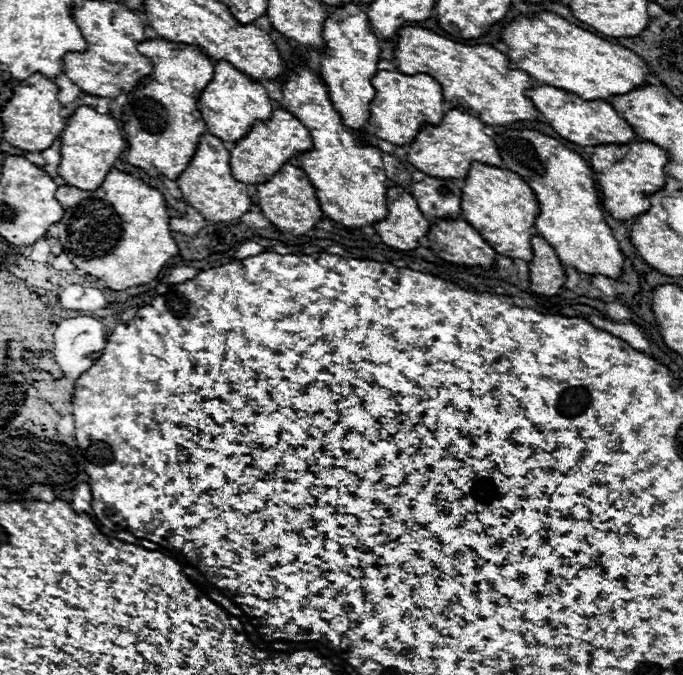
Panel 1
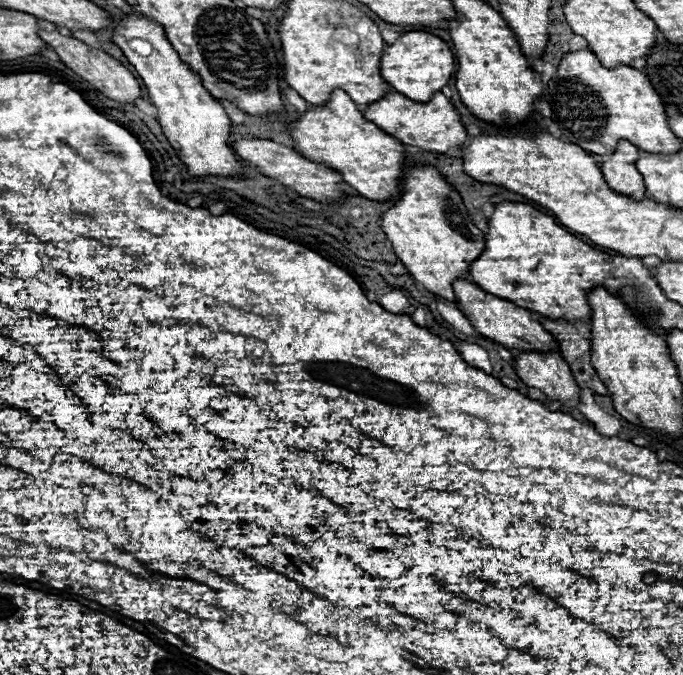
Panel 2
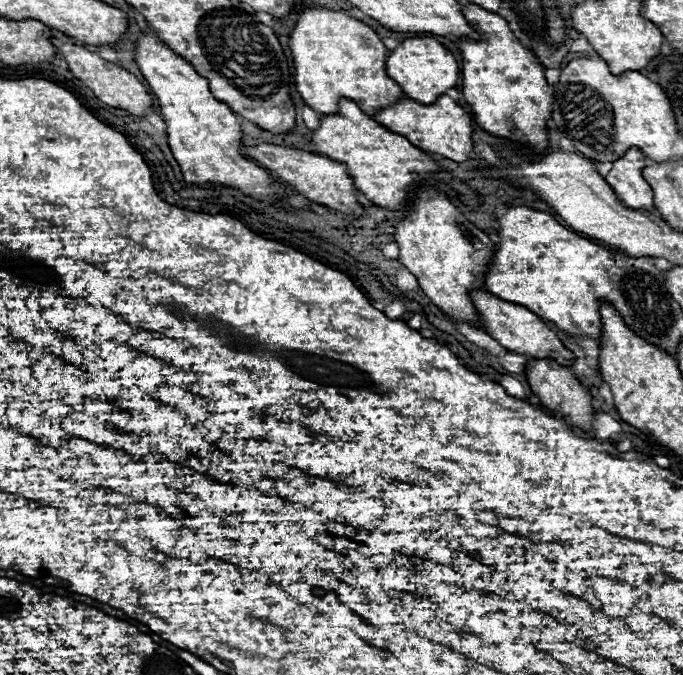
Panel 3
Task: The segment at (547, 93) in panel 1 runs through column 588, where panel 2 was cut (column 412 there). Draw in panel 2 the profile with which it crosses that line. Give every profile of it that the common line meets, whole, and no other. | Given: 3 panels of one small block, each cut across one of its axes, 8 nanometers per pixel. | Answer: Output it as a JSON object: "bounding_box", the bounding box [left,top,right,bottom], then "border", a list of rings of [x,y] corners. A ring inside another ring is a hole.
{"bounding_box":[364,92,468,154],"border":[[[392,92],[392,94],[384,96],[382,100],[364,108],[364,116],[368,120],[372,120],[378,128],[388,132],[390,136],[402,140],[404,144],[418,146],[418,148],[428,150],[428,152],[448,154],[450,150],[460,150],[462,144],[466,144],[466,140],[468,140],[468,134],[466,134],[466,128],[460,120],[458,110],[442,92],[434,94],[434,98],[430,102],[424,102],[424,104],[414,102],[414,100],[410,100],[398,92]]]}

